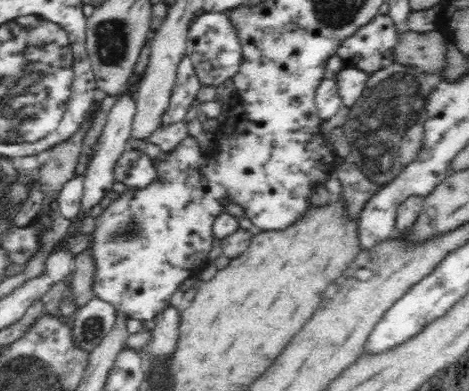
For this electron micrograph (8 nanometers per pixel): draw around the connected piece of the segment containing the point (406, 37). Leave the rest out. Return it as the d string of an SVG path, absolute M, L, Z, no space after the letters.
M440 30L426 33L401 32L394 47L394 60L426 74L439 74L446 64L447 40Z

